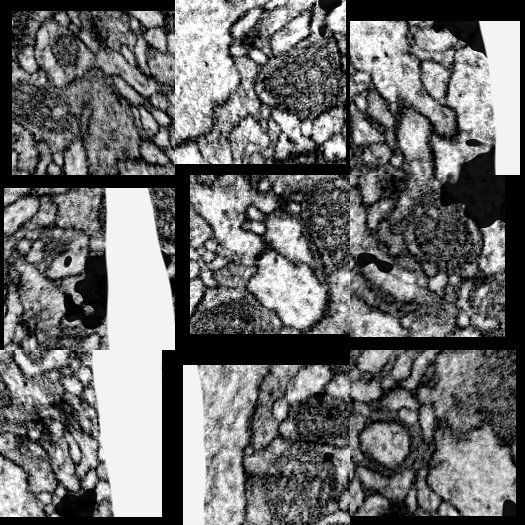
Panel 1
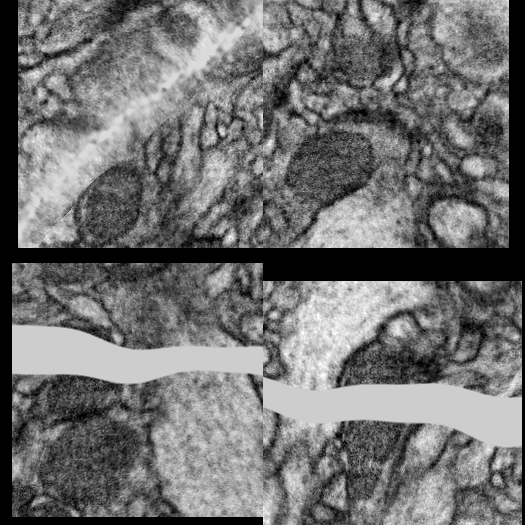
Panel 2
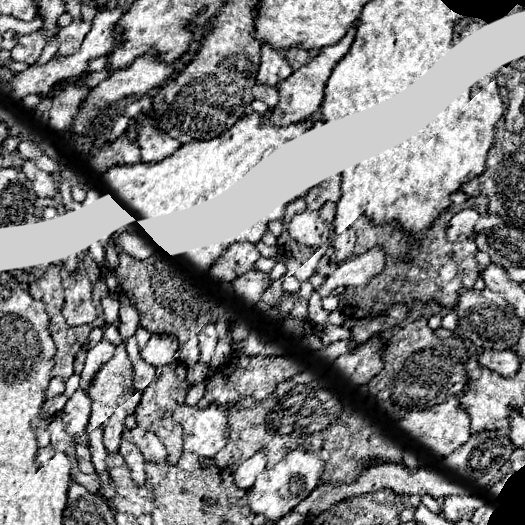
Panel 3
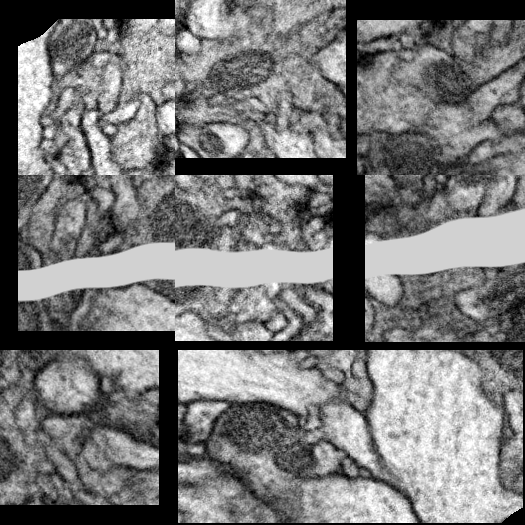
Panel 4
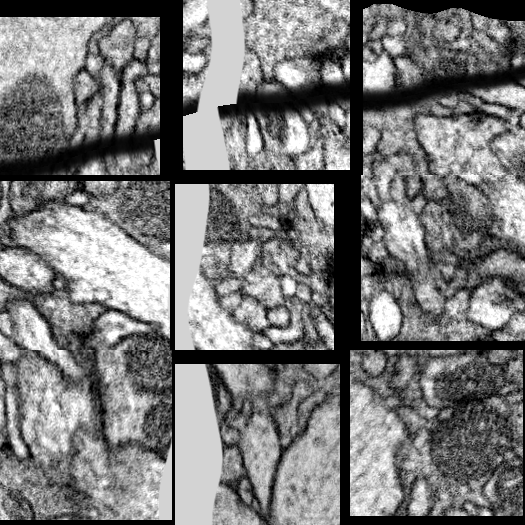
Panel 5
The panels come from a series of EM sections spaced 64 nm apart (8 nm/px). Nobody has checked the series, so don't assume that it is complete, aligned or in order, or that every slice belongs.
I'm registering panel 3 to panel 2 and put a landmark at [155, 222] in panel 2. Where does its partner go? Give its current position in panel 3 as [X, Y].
[390, 348]

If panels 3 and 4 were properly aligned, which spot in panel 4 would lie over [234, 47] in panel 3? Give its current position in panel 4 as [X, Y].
[293, 478]

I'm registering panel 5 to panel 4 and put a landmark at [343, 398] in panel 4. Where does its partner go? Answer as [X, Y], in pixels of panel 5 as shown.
[275, 419]

